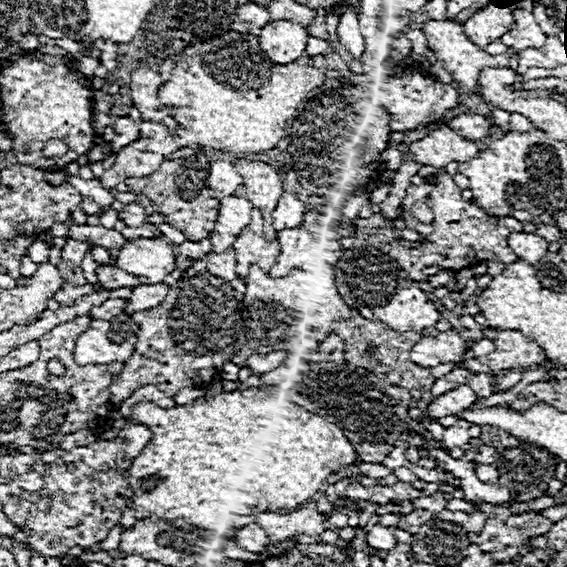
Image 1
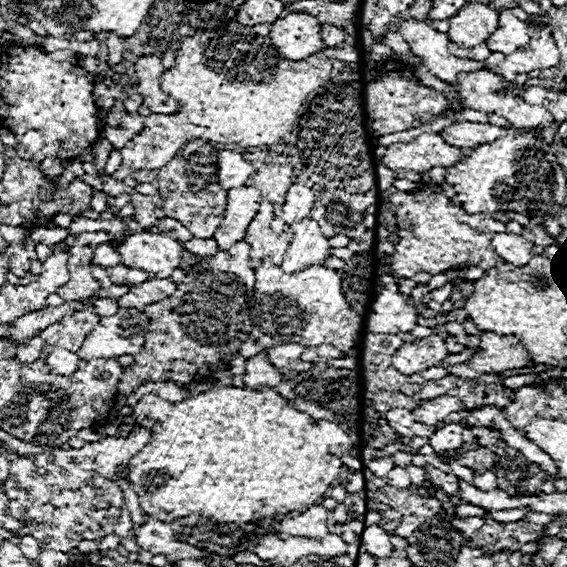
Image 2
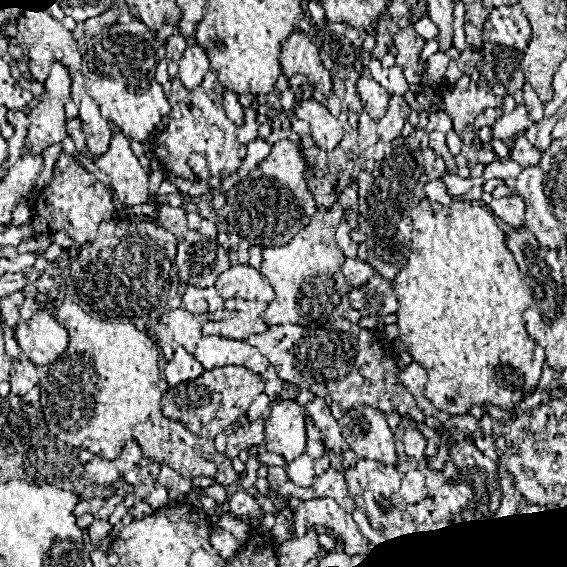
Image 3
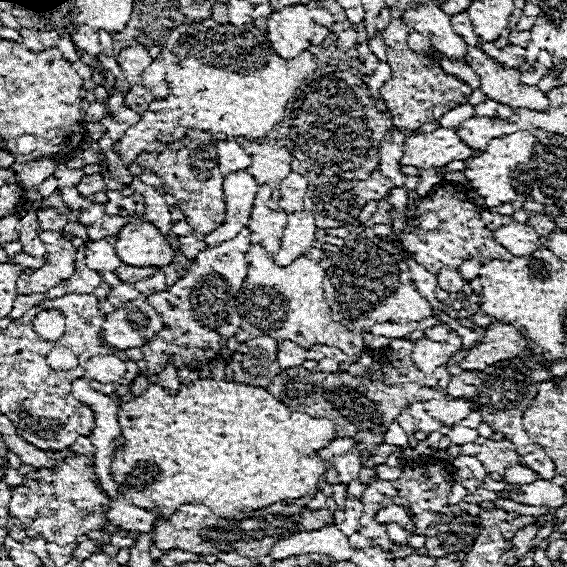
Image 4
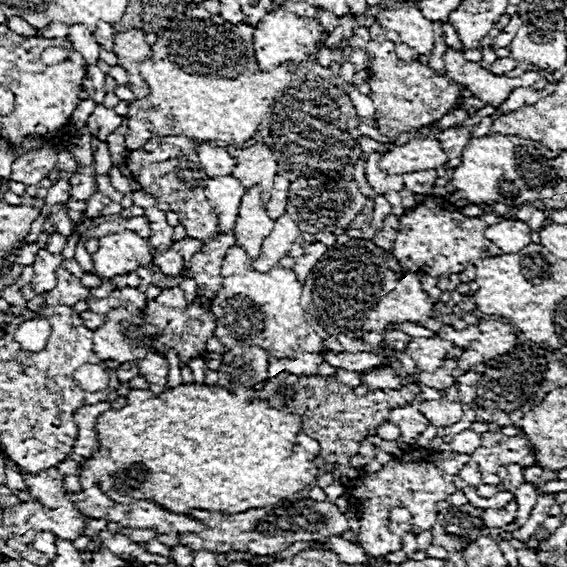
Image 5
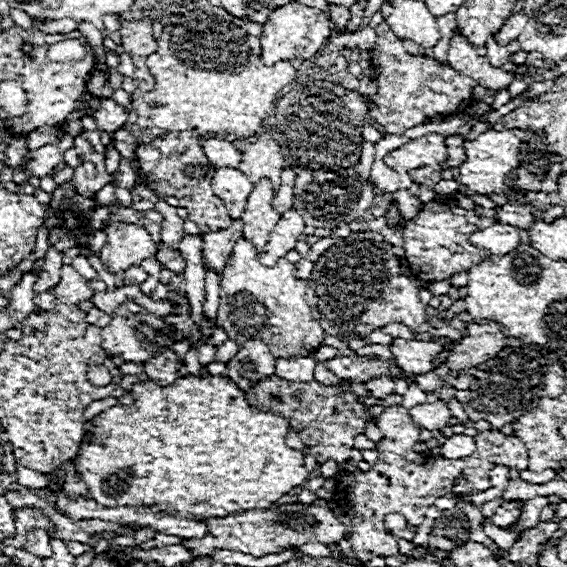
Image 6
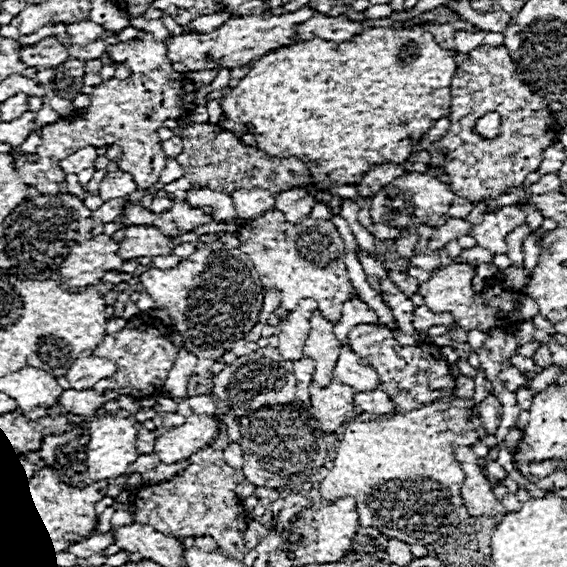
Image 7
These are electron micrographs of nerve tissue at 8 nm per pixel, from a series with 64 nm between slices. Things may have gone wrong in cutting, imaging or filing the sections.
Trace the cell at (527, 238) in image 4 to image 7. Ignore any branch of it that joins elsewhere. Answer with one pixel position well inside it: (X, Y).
(82, 373)

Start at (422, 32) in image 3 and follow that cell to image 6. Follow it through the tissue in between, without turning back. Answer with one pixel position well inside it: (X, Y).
(532, 478)

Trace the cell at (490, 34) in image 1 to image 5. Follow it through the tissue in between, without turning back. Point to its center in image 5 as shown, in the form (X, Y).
(476, 17)

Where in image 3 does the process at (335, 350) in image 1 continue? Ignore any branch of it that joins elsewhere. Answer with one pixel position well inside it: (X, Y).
(348, 202)

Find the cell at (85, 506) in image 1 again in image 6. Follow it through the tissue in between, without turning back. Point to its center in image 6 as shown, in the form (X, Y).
(31, 517)

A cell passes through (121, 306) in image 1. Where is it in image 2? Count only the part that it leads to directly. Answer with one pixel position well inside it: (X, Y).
(105, 306)

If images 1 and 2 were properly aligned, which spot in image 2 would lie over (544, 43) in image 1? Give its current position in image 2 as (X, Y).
(531, 48)

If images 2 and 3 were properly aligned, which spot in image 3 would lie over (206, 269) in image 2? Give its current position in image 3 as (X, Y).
(289, 370)

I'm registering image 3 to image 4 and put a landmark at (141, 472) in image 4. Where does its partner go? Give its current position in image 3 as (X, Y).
(506, 385)

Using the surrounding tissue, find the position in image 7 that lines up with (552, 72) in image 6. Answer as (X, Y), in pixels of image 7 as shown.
(65, 546)

